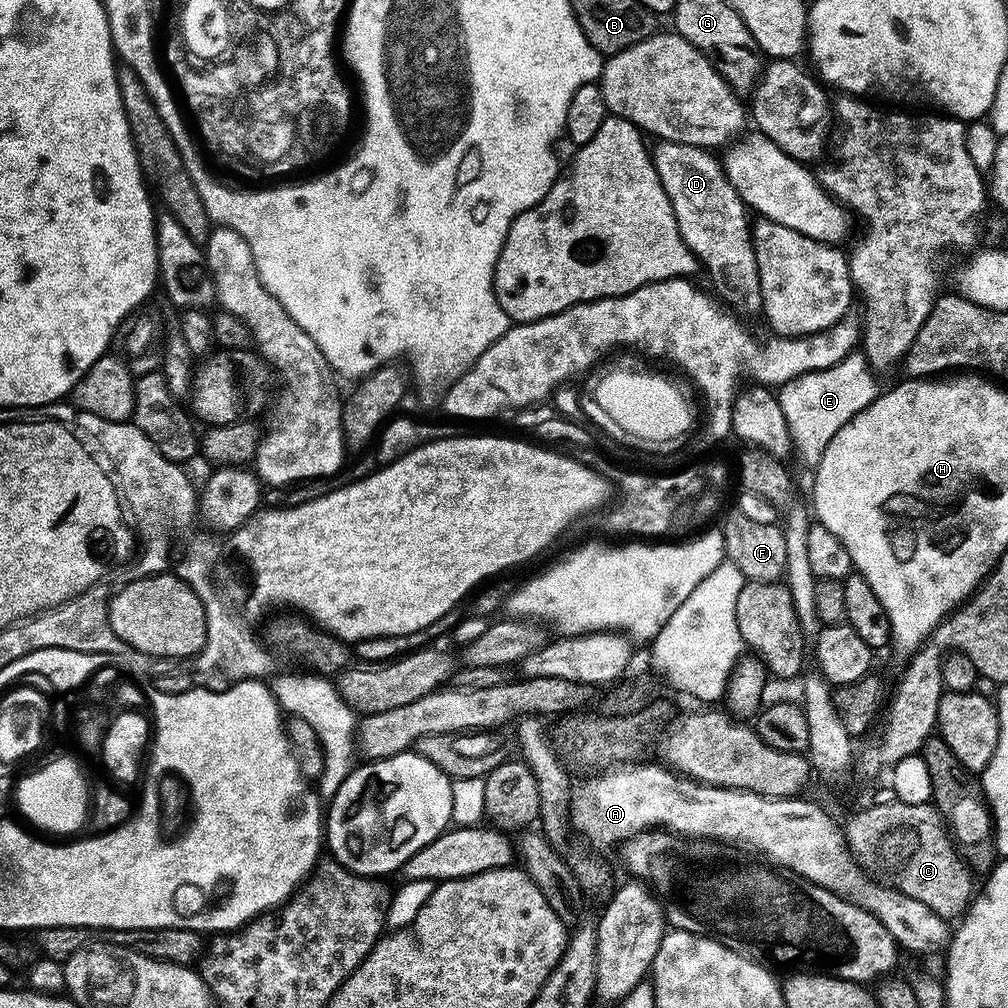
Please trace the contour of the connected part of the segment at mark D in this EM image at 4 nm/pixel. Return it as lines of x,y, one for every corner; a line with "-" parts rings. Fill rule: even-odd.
657,143
654,148
656,169
660,175
662,186
672,203
672,209
679,223
680,233
687,246
695,253
699,263
706,266
718,293
729,305
740,306
746,312
759,313
764,306
761,296
761,272
758,270
758,260
752,224
748,222
750,209
742,202
738,190
728,181
724,173
723,163
715,160
713,153
706,148
695,148
692,145

